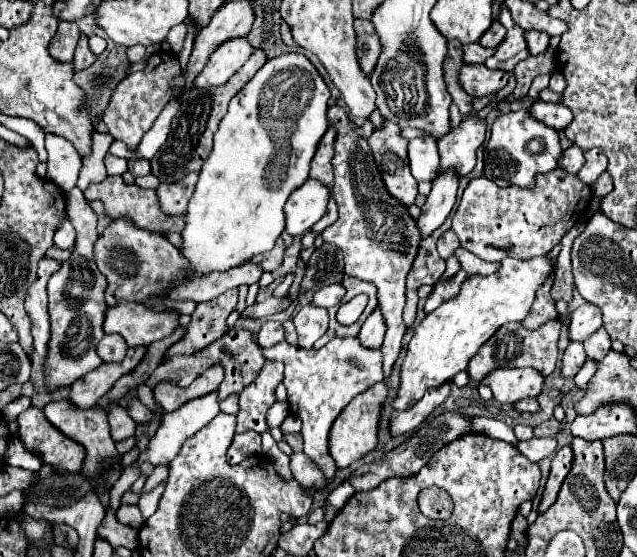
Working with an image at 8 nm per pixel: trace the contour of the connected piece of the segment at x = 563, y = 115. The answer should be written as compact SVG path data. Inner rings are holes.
M536 100L528 112L532 112L532 118L548 124L550 128L556 128L556 130L564 130L570 120L572 120L572 112L570 108L562 106L562 104L550 104L550 102L542 102L542 100Z

